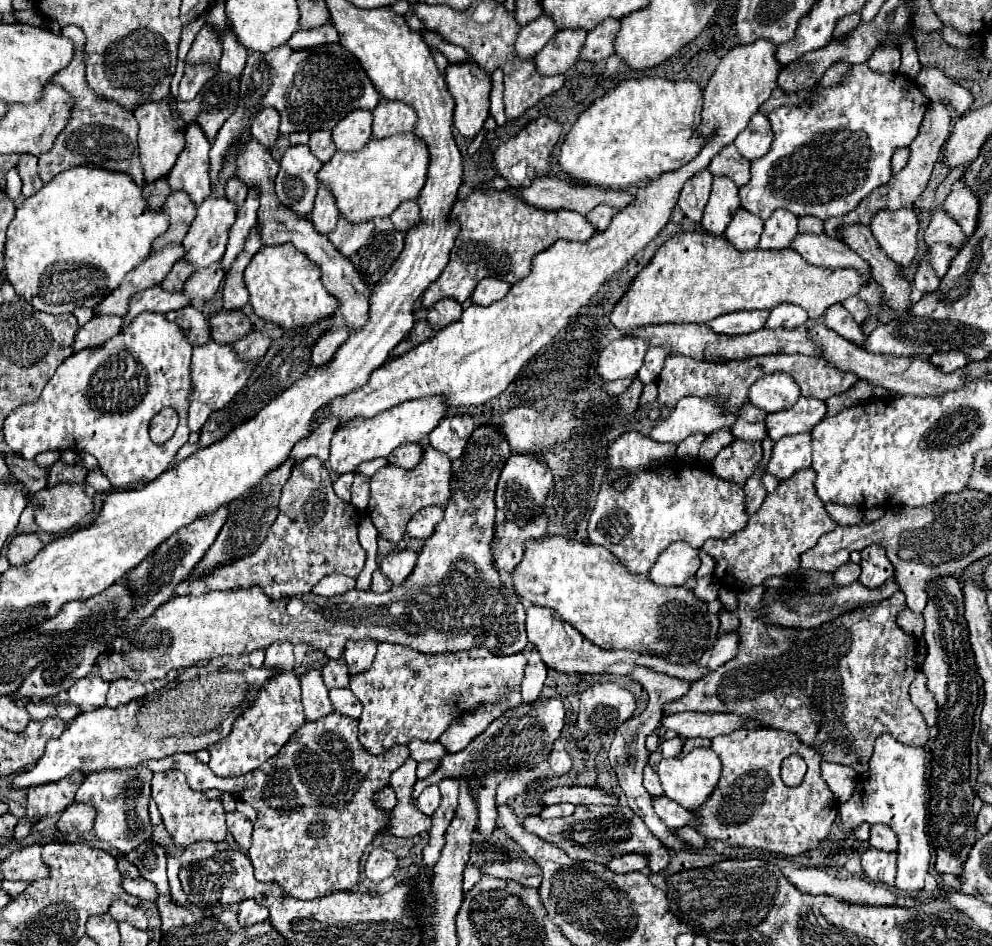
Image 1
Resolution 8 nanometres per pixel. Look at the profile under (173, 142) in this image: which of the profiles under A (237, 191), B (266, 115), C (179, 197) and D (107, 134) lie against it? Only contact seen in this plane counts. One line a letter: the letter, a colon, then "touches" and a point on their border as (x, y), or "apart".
A: apart
B: apart
C: apart
D: touches (138, 147)

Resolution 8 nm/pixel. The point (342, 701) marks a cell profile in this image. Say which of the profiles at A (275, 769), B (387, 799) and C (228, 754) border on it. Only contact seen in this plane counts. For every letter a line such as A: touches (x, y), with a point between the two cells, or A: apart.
A: touches (345, 715)
B: apart
C: apart

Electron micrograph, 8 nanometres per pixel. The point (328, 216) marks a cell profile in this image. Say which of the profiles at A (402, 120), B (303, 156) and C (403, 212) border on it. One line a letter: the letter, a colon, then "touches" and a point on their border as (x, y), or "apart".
A: apart
B: touches (314, 201)
C: apart

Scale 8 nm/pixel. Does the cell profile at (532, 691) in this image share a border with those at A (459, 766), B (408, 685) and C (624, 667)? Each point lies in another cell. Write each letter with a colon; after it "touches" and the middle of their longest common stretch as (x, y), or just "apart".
A: touches (531, 703)
B: touches (523, 670)
C: touches (539, 656)

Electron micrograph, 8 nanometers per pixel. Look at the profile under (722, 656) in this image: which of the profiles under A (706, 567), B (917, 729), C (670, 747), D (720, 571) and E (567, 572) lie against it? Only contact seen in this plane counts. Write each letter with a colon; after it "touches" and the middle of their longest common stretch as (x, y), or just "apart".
A: apart
B: touches (734, 655)
C: apart
D: apart
E: touches (708, 648)

